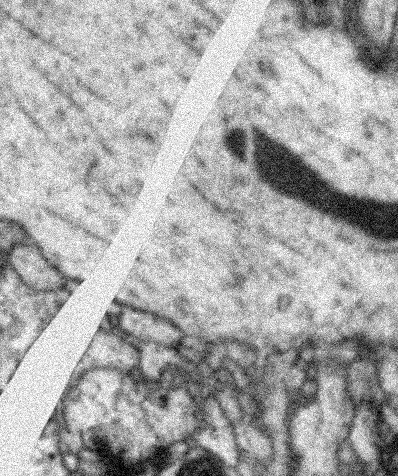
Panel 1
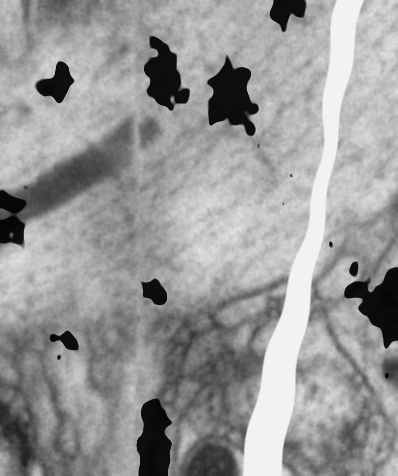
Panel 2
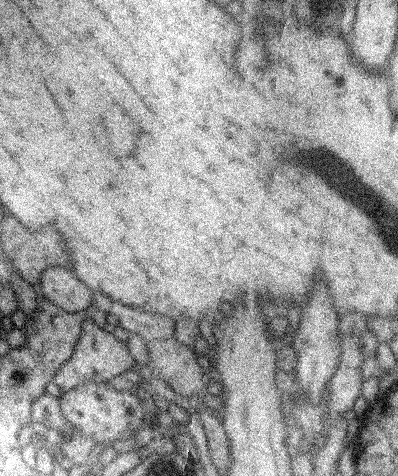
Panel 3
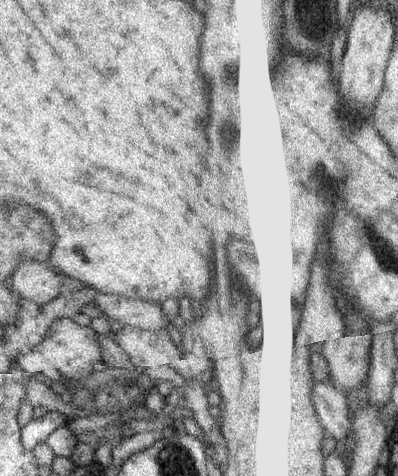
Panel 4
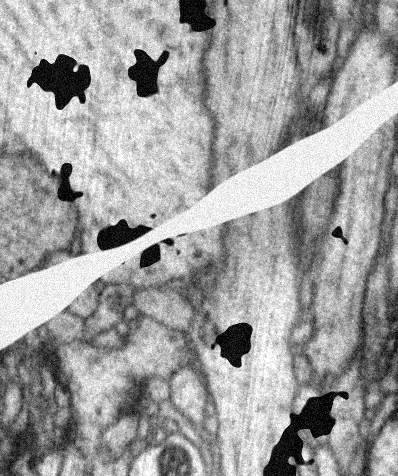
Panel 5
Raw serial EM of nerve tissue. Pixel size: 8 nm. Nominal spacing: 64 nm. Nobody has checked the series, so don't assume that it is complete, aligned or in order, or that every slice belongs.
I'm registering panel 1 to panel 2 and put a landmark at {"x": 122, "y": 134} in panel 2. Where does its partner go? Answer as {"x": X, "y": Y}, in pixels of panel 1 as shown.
{"x": 264, "y": 146}

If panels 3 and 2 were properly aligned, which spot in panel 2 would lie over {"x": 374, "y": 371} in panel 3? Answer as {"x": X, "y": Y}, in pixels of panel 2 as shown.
{"x": 8, "y": 379}

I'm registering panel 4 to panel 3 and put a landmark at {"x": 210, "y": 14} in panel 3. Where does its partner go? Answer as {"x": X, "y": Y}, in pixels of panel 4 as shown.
{"x": 183, "y": 4}

